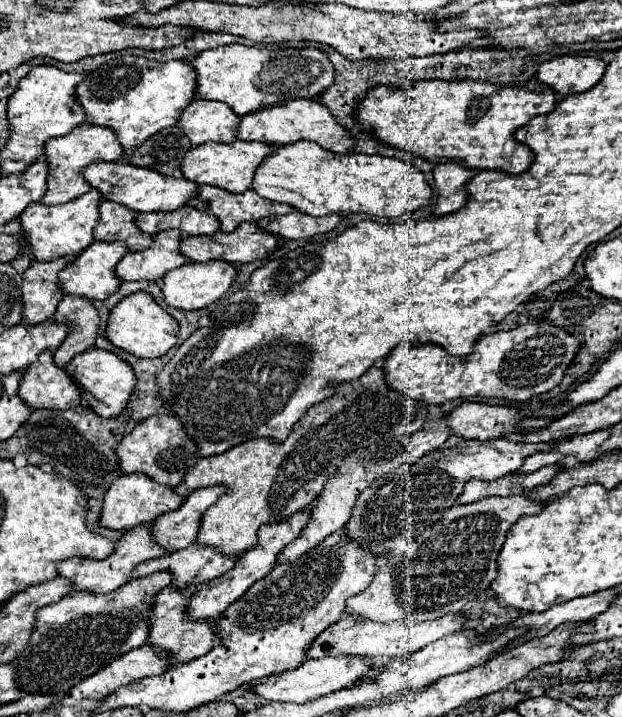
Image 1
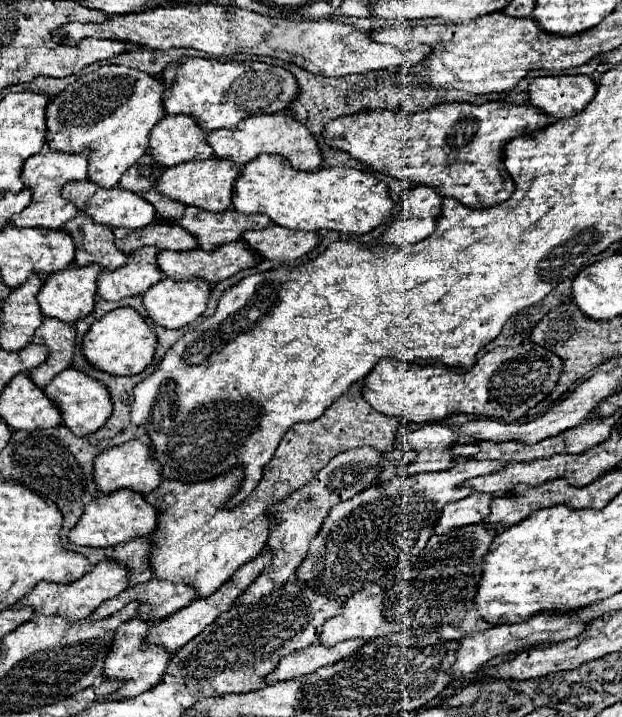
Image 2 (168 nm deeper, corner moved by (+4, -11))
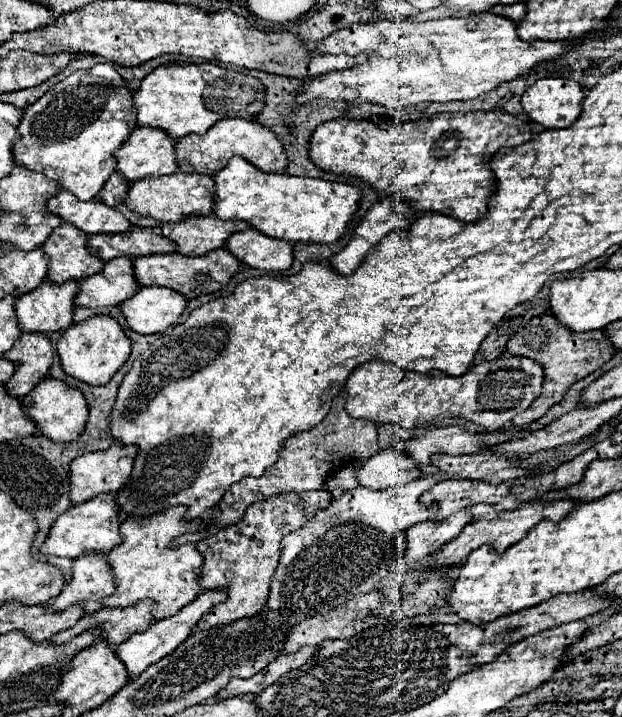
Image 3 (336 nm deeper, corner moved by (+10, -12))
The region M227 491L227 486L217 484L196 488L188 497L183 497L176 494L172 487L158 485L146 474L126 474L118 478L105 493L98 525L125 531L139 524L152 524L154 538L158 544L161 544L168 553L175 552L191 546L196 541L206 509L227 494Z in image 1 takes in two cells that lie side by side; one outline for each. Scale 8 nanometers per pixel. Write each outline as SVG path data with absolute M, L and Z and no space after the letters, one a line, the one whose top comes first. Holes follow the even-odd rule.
M126 474L118 478L105 493L102 516L98 525L115 530L130 530L139 524L152 524L157 518L167 512L173 512L181 507L186 497L175 493L175 489L167 485L158 485L146 474Z
M224 484L193 490L181 507L159 516L152 522L155 540L168 553L191 546L197 539L206 509L227 494L227 491L228 488Z

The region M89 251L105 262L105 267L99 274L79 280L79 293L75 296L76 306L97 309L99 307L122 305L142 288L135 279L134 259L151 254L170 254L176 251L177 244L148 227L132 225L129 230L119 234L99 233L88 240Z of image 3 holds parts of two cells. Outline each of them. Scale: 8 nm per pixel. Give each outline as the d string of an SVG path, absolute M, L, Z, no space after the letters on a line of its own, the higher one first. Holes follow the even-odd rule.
M132 225L129 230L119 234L99 233L88 240L89 251L107 263L119 256L136 259L151 254L170 254L176 251L177 244L148 227Z
M119 256L109 260L99 274L79 280L79 293L74 302L90 309L122 305L141 288L135 279L134 258Z

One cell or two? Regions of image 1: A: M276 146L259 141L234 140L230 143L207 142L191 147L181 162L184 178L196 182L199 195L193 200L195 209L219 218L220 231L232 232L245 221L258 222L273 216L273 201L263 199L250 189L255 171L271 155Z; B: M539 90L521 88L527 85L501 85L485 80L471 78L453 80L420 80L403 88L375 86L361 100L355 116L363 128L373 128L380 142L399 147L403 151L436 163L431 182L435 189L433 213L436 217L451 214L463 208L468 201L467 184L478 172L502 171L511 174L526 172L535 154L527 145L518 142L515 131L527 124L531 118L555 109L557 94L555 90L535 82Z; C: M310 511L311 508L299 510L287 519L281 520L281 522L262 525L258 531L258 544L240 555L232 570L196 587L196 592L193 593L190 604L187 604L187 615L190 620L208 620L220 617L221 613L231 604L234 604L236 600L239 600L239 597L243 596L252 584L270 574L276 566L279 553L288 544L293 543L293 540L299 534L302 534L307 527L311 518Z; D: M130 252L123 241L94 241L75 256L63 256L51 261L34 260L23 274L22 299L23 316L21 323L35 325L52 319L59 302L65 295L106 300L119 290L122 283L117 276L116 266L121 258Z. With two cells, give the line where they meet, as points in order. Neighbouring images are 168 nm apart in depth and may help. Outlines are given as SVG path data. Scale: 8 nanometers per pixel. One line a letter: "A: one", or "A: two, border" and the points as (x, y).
A: two, border (199, 186), (214, 184), (235, 193), (249, 189)
B: two, border (436, 163), (444, 160), (455, 160), (479, 171)
C: one
D: two, border (76, 257), (57, 274), (59, 286), (66, 294)

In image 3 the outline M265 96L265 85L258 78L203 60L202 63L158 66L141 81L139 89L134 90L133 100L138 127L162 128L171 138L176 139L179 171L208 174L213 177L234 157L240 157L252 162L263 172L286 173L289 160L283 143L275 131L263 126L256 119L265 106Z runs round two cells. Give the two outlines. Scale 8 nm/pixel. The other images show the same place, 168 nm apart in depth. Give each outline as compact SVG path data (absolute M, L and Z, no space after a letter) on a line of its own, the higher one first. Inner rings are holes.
M203 60L202 63L158 66L141 81L139 89L134 90L133 100L138 127L162 128L171 138L180 139L189 134L203 134L224 118L256 119L265 106L265 96L265 85L258 78Z
M224 118L203 134L194 133L176 139L175 149L179 171L208 174L212 177L225 168L234 157L244 158L263 172L269 173L286 173L289 165L287 153L278 134L263 126L257 119Z

